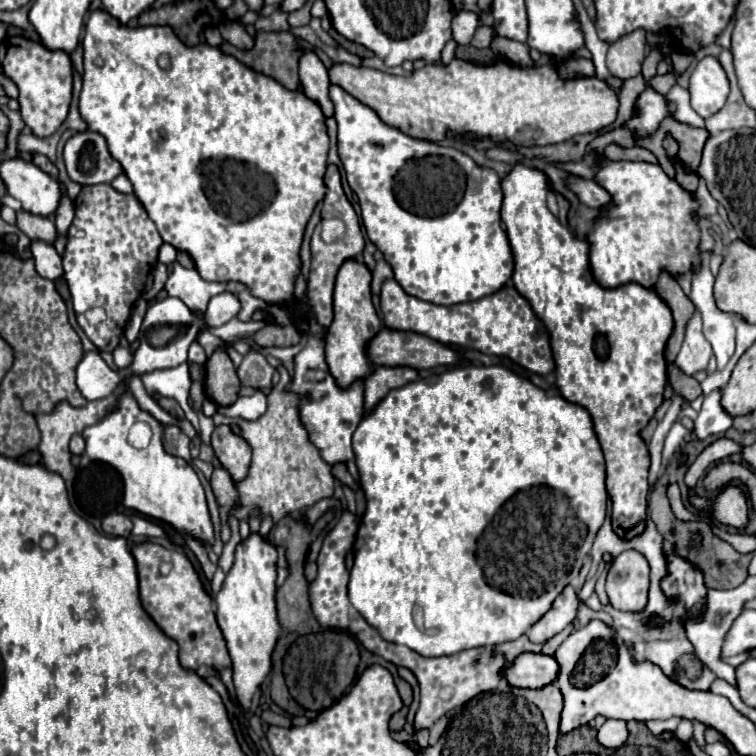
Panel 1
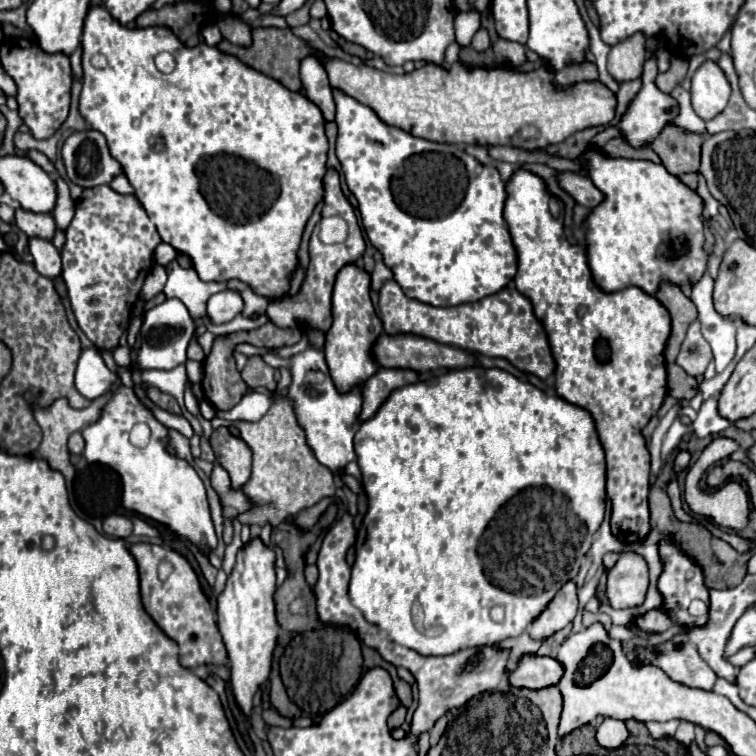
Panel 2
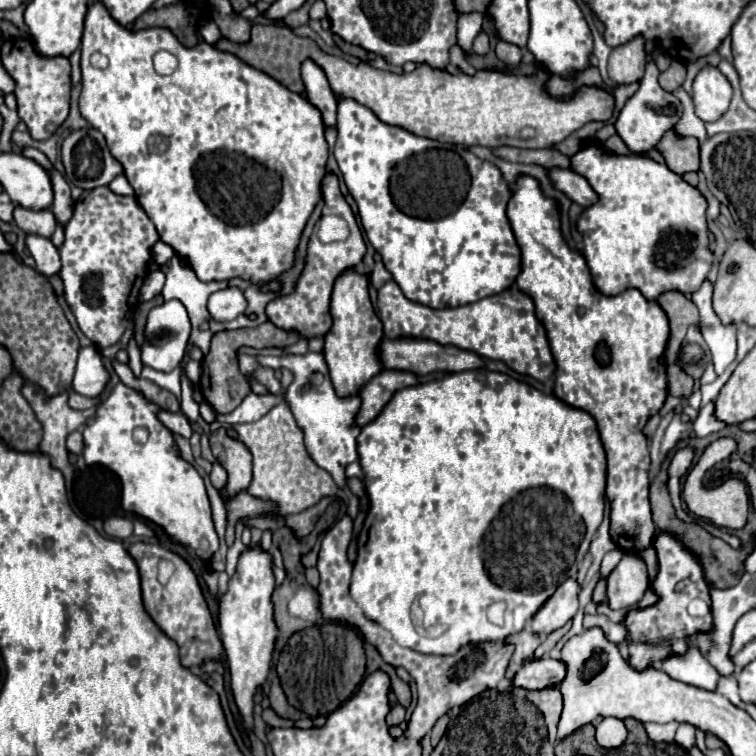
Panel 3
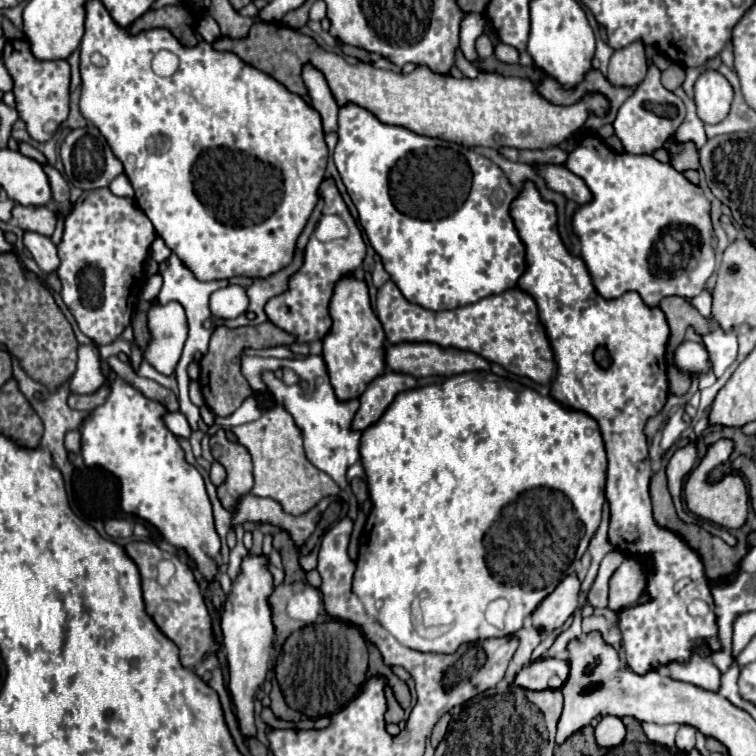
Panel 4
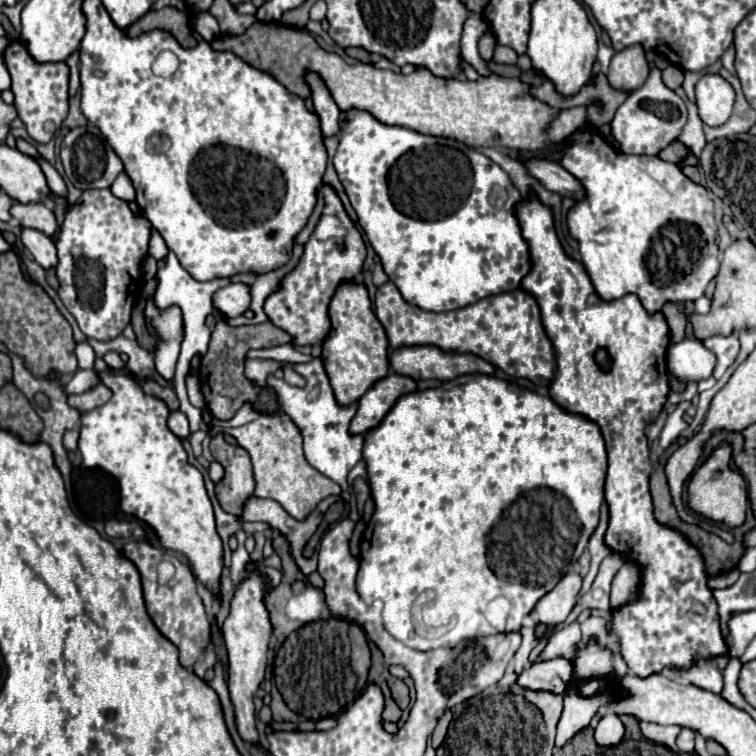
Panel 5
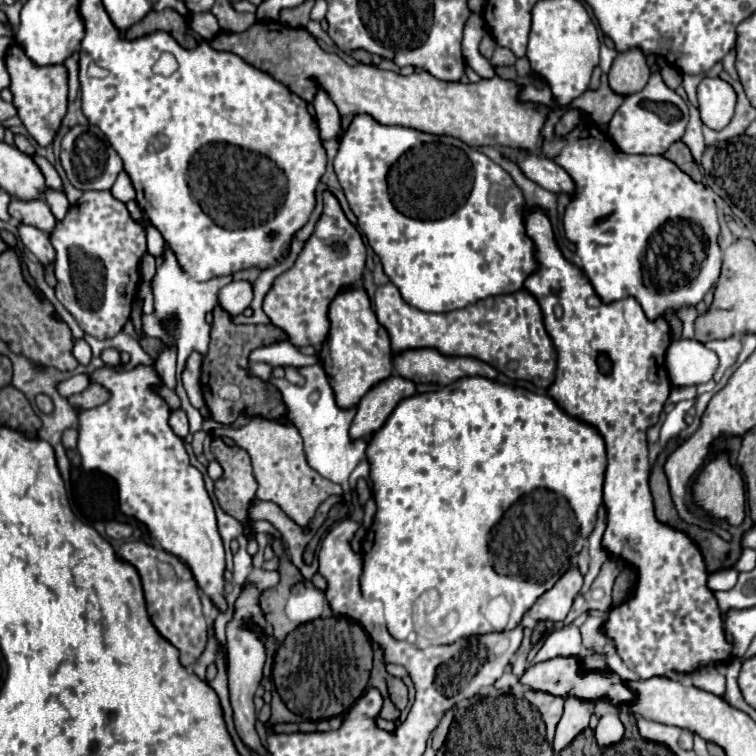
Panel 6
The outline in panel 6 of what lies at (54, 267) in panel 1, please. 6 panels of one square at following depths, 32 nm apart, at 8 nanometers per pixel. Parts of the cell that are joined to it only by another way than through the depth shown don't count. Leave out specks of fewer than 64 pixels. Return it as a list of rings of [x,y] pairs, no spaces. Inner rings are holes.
[[[18,224],[18,236],[22,244],[40,260],[40,264],[54,262],[54,248],[46,232],[40,232],[38,228],[32,228],[30,224]]]

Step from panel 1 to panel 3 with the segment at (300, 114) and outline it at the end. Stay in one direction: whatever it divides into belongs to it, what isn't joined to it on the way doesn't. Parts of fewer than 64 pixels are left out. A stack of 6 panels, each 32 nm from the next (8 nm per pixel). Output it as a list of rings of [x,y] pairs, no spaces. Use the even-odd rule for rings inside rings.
[[[92,2],[88,4],[88,14],[86,14],[86,26],[84,26],[84,36],[82,36],[82,94],[80,94],[80,114],[94,126],[98,128],[112,152],[112,156],[122,162],[124,174],[128,176],[128,182],[132,184],[136,192],[138,204],[144,208],[152,224],[156,226],[160,240],[166,242],[168,246],[174,248],[174,252],[188,262],[188,266],[196,272],[196,276],[204,282],[210,280],[230,280],[234,276],[246,278],[252,284],[262,284],[264,288],[276,288],[272,278],[276,274],[288,270],[294,264],[294,254],[298,248],[300,234],[314,210],[314,206],[320,200],[320,182],[326,174],[326,160],[328,160],[328,144],[324,140],[324,124],[320,112],[300,94],[290,92],[284,88],[280,82],[270,78],[268,74],[244,64],[238,56],[230,52],[220,52],[214,46],[200,42],[194,48],[186,48],[178,42],[178,38],[168,30],[168,28],[148,28],[148,30],[138,30],[132,32],[128,28],[122,28],[112,20],[108,10],[102,6],[102,2]],[[160,50],[168,50],[178,58],[178,68],[170,76],[158,76],[152,68],[152,56]],[[94,52],[100,52],[108,58],[106,68],[94,68],[90,64],[90,56]],[[196,80],[200,84],[200,96],[186,96],[186,92],[192,92],[196,86]]]

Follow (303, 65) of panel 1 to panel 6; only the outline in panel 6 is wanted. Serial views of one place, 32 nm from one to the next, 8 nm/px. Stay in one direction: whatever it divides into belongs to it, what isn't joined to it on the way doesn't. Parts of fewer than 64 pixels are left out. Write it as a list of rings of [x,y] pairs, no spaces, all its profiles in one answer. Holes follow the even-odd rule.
[[[320,90],[316,94],[312,106],[314,106],[314,112],[316,112],[320,138],[322,140],[336,138],[340,134],[340,114],[338,114],[338,108],[334,106],[334,102],[330,100],[330,96]]]

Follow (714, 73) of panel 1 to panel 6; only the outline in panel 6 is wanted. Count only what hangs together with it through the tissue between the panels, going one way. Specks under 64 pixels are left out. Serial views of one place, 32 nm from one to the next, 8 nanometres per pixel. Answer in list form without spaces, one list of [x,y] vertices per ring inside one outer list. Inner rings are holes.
[[[704,78],[698,86],[698,110],[702,122],[712,130],[722,130],[734,116],[736,92],[720,78]]]

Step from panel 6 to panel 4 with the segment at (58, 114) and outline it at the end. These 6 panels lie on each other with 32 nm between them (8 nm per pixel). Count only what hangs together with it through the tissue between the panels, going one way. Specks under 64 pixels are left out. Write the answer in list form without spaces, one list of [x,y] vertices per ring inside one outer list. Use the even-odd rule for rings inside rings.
[[[24,40],[8,42],[4,46],[2,56],[12,80],[14,80],[14,96],[16,96],[16,110],[18,116],[26,122],[28,134],[36,142],[48,142],[50,136],[58,130],[62,120],[68,116],[68,96],[70,96],[70,66],[66,60],[46,60],[40,62],[32,56],[30,46]]]

